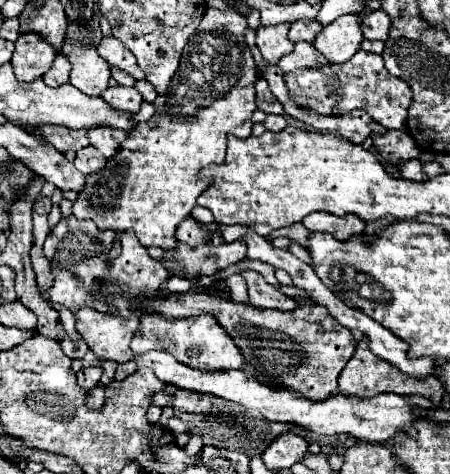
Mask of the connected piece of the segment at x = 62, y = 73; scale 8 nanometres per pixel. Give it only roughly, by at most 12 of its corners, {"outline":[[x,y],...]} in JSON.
{"outline":[[59,53],[43,75],[49,87],[69,81],[71,63]]}

